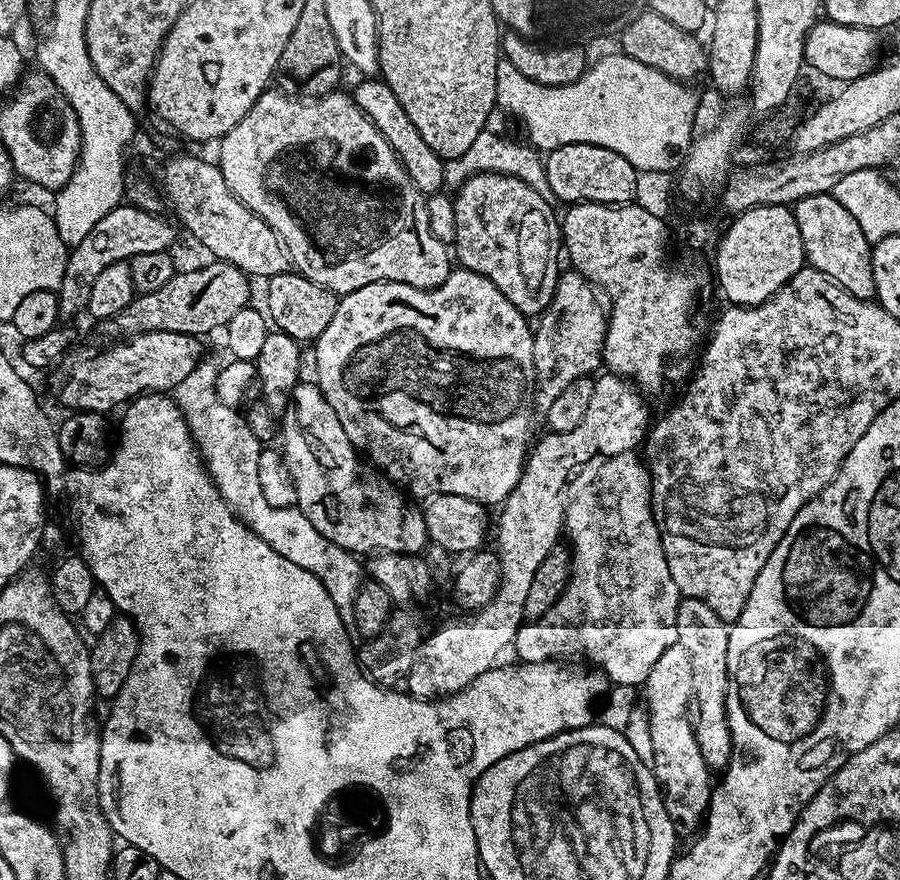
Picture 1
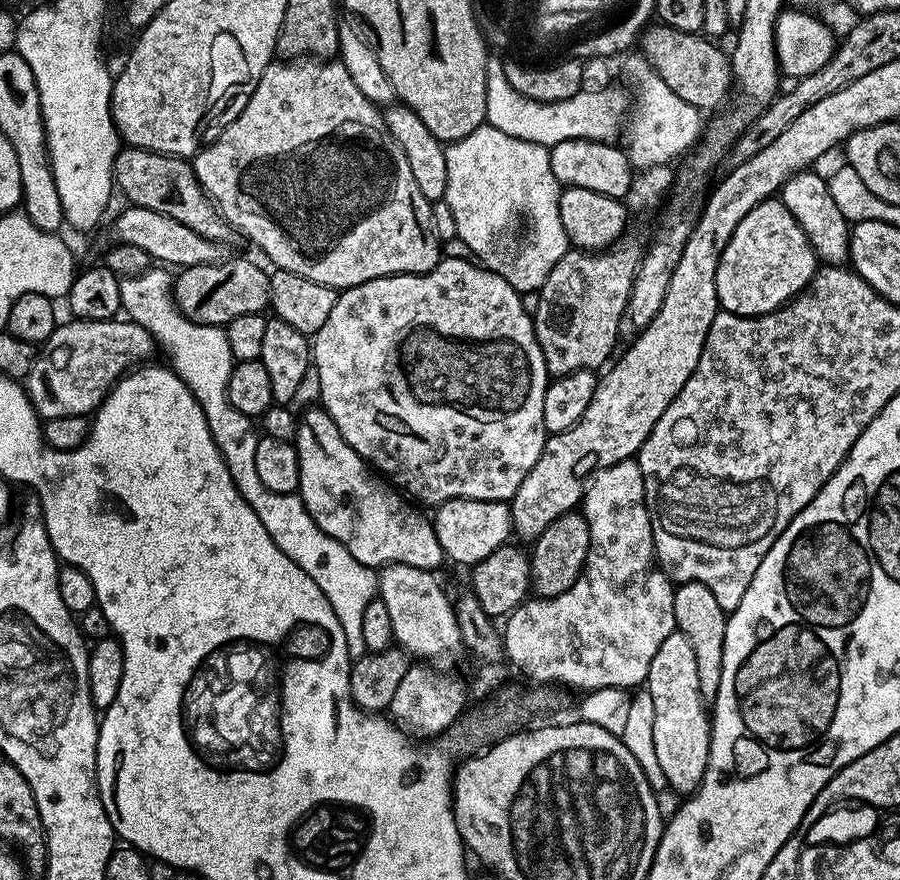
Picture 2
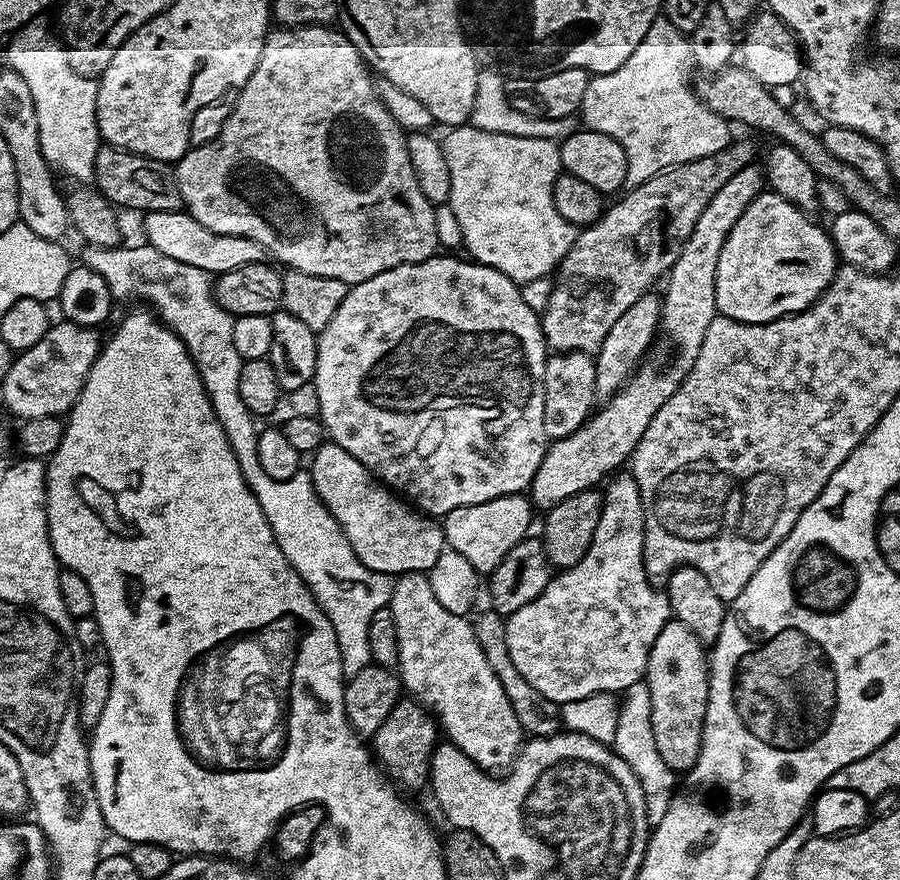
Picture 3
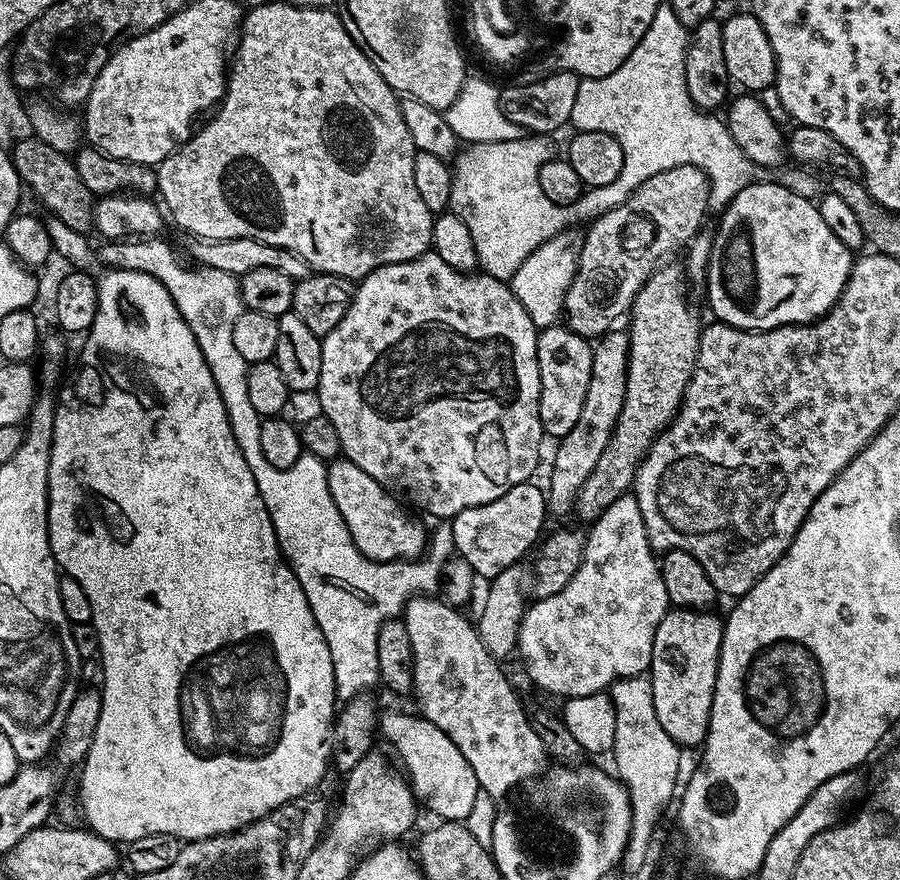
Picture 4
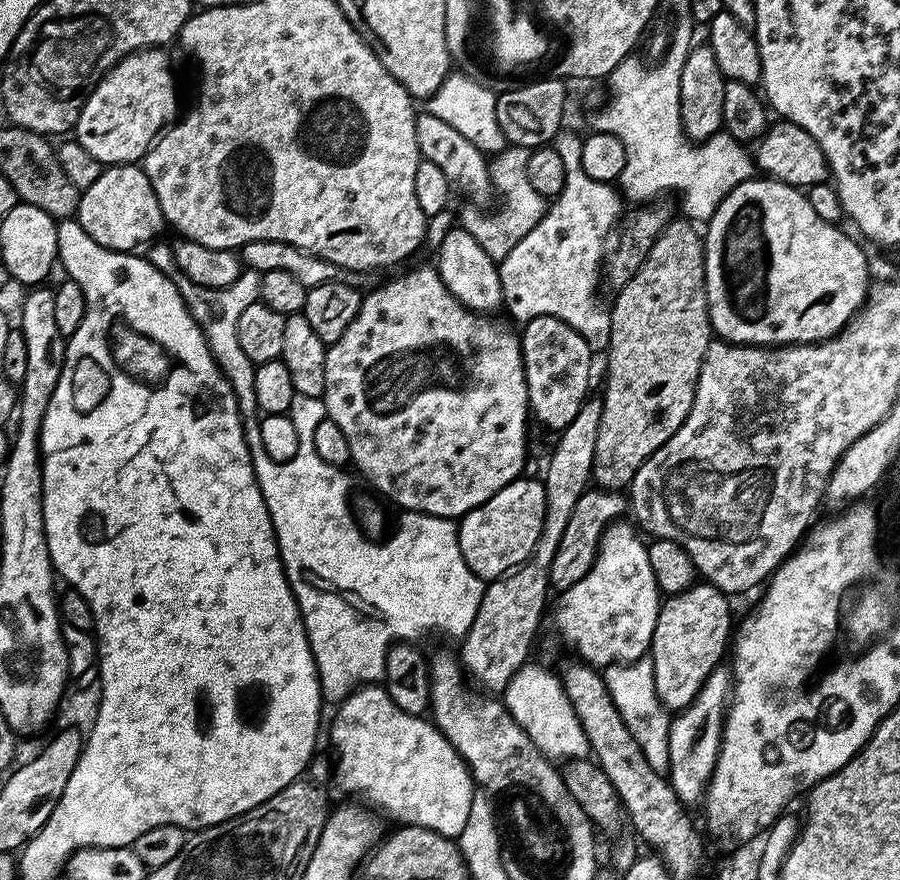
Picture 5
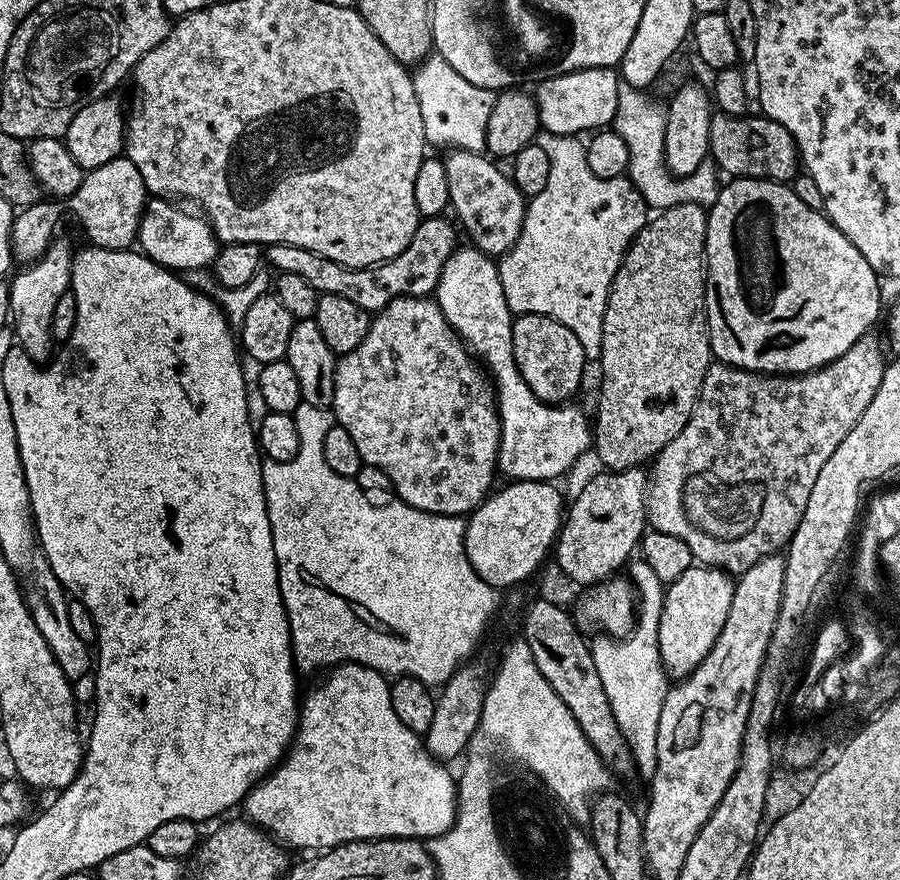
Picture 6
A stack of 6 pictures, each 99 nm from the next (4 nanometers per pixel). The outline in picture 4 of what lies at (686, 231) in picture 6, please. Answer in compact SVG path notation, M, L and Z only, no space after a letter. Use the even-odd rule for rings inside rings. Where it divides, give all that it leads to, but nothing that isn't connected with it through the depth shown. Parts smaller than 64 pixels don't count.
M665 263L663 266L657 267L656 271L649 276L648 281L642 286L642 290L638 290L638 294L634 298L630 309L630 317L632 316L632 328L630 327L630 351L628 353L628 373L626 374L626 398L622 402L622 410L620 417L616 423L616 428L612 431L610 442L606 446L606 450L602 450L602 458L598 458L598 463L594 465L594 470L590 470L590 478L586 478L586 482L582 482L582 490L578 490L578 498L574 507L574 516L585 522L597 520L609 508L609 506L618 502L618 498L622 498L636 483L636 471L640 468L640 463L644 461L644 455L652 448L652 443L660 436L661 432L676 419L676 413L680 410L680 404L684 400L684 391L688 389L690 378L694 374L694 366L698 358L698 346L700 345L700 333L702 331L702 320L696 317L696 312L692 309L692 304L688 301L688 288L686 283L686 273L679 263Z

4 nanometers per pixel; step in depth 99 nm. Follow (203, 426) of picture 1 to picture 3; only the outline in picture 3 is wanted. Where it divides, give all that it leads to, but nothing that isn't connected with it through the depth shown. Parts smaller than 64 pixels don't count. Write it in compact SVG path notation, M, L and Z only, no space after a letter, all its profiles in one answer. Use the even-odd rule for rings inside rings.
M140 242L137 248L93 248L91 246L83 249L83 267L94 270L106 278L106 286L110 286L110 294L113 301L120 302L129 296L132 300L149 300L153 304L155 315L163 323L167 324L182 343L188 348L200 377L204 380L204 389L208 391L208 397L212 399L214 414L234 450L234 458L238 458L238 466L242 470L242 478L250 486L254 498L258 498L258 506L262 506L262 514L266 514L266 522L270 522L270 530L290 566L306 582L306 586L312 591L312 596L318 602L320 609L330 618L330 626L334 626L334 634L338 638L338 650L340 661L345 677L358 674L371 661L370 646L368 645L368 631L370 630L370 618L378 614L378 610L387 608L392 597L393 577L378 570L370 570L354 554L350 542L344 536L344 531L338 526L338 522L330 514L330 510L318 498L318 494L312 485L312 477L307 471L302 470L294 474L289 480L275 480L258 466L258 442L256 433L258 431L257 417L246 410L246 402L242 402L242 394L238 394L238 374L242 363L238 350L234 350L234 326L233 317L216 300L214 295L214 280L211 275L198 266L186 266L186 262L178 262L162 254L162 250L154 250L148 243Z

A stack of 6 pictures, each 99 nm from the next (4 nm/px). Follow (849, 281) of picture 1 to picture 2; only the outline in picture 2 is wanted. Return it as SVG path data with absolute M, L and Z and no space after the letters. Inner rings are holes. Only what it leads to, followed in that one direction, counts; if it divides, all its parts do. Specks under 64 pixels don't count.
M816 170L795 172L780 187L778 198L784 203L786 210L790 210L798 226L802 226L802 234L806 234L810 246L816 252L817 261L828 266L840 266L849 259L850 222L842 214L842 210L838 210L838 202L834 202L830 186L823 175L820 177Z

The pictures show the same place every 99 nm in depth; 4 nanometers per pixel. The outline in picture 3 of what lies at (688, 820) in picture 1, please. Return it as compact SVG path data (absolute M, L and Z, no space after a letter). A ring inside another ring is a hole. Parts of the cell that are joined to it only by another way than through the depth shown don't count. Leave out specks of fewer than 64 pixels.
M669 619L666 626L662 626L662 634L654 638L654 646L650 650L648 659L648 671L646 683L648 697L650 698L650 722L654 722L654 742L658 746L658 754L662 754L662 762L672 772L686 774L694 765L700 753L702 742L702 730L706 718L706 706L708 705L708 666L710 663L706 645L701 642L686 626L676 619Z

